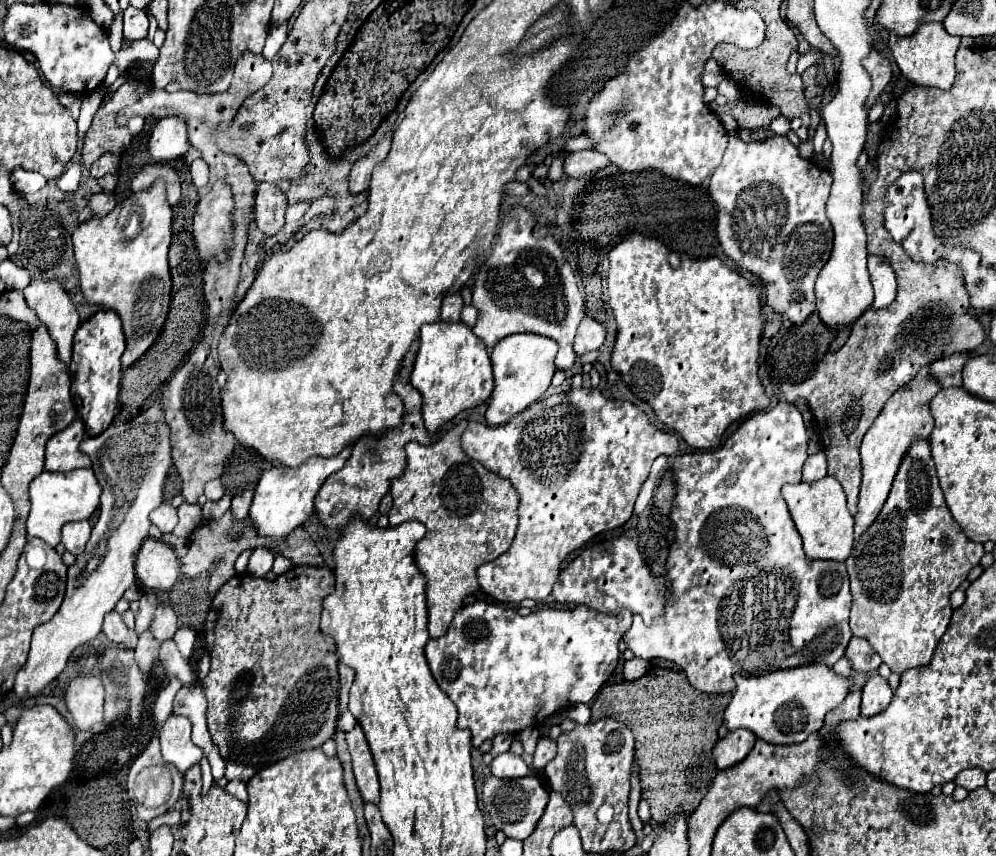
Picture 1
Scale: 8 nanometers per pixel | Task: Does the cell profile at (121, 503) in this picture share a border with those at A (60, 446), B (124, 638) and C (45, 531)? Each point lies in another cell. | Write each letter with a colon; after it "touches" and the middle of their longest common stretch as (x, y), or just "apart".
A: touches (85, 453)
B: touches (103, 620)
C: touches (99, 485)

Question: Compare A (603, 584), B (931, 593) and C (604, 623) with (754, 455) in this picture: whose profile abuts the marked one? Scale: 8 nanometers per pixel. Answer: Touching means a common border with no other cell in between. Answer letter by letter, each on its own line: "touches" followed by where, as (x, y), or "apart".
A: touches (655, 618)
B: touches (851, 598)
C: touches (628, 627)

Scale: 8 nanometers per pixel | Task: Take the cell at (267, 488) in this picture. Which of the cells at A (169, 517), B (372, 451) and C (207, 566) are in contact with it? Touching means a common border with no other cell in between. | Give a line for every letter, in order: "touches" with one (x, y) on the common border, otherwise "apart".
A: apart
B: touches (327, 477)
C: touches (255, 529)

